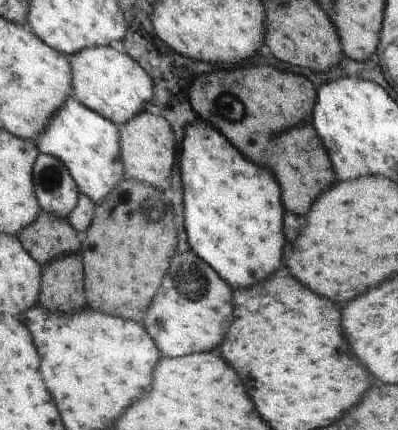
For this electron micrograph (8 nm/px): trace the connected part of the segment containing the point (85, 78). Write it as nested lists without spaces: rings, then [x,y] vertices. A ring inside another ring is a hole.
[[[94,47],[81,50],[75,55],[68,56],[72,71],[72,97],[100,116],[111,120],[115,125],[129,123],[140,113],[146,112],[144,107],[148,102],[154,104],[155,98],[153,80],[147,72],[127,54],[121,54],[110,47]]]

